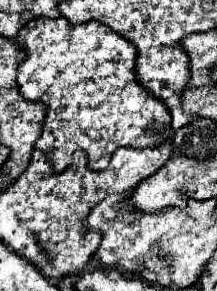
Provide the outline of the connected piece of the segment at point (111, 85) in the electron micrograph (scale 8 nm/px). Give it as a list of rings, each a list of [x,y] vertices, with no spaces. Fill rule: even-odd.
[[[36,18],[36,20],[30,20],[22,30],[26,30],[26,34],[22,32],[20,36],[16,36],[18,44],[24,46],[24,52],[26,52],[26,58],[20,62],[18,66],[18,90],[24,98],[28,98],[28,102],[42,102],[46,106],[46,116],[44,116],[44,130],[42,130],[42,136],[36,140],[36,148],[40,152],[44,152],[48,156],[48,162],[52,164],[54,172],[62,172],[70,160],[72,160],[72,154],[76,150],[84,150],[86,152],[86,160],[88,160],[88,168],[92,170],[104,170],[110,162],[110,156],[116,148],[120,146],[126,146],[126,148],[158,148],[162,146],[164,142],[170,140],[170,136],[174,134],[172,132],[172,126],[170,126],[170,114],[166,110],[164,104],[160,104],[160,100],[156,100],[154,96],[148,96],[148,92],[144,88],[140,88],[136,84],[136,78],[134,78],[134,56],[136,56],[136,48],[124,40],[122,36],[114,34],[112,30],[108,30],[108,26],[100,24],[100,22],[86,22],[86,24],[68,24],[68,20],[64,18]]]

